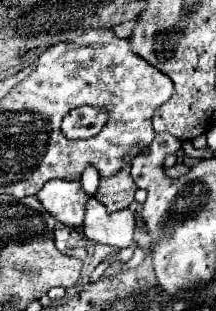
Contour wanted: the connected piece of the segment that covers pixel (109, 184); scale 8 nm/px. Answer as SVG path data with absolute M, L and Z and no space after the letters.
M124 166L116 176L100 180L94 198L102 202L108 210L122 210L128 208L130 202L134 202L134 192L136 184L130 176L130 166Z

